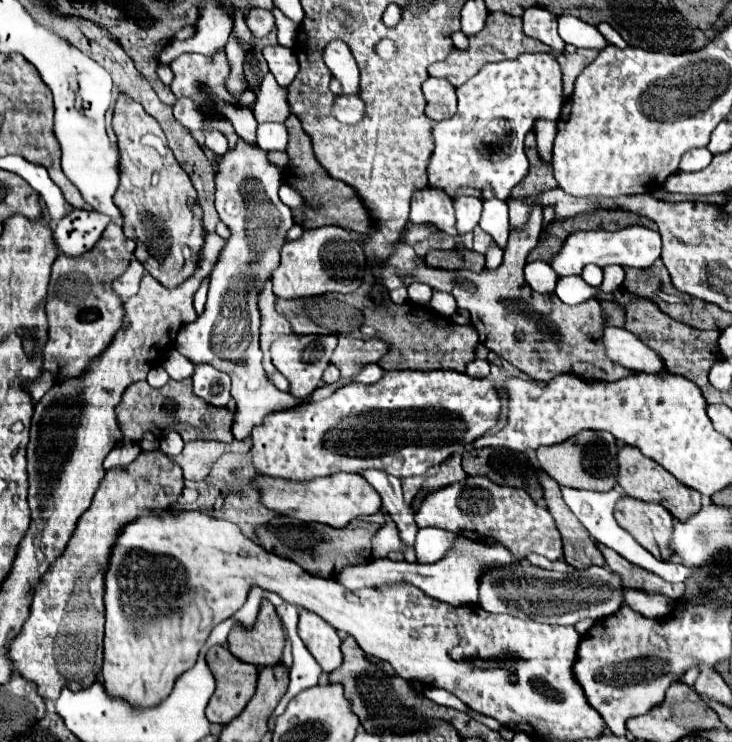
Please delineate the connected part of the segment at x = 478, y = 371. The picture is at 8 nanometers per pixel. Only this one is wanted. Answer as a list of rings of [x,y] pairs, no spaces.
[[[475,359],[466,366],[465,373],[473,378],[485,378],[490,372],[490,364],[488,360]]]

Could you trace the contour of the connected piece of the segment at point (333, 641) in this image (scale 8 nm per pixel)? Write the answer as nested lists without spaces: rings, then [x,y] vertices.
[[[300,610],[298,634],[324,672],[330,674],[332,670],[342,666],[344,658],[340,650],[340,638],[326,620],[316,616],[314,612]]]

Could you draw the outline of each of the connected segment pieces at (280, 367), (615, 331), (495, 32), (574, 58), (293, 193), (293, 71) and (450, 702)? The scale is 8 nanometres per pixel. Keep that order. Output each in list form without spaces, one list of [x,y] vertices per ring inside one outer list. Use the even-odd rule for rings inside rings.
[[[288,334],[288,336],[280,336],[278,340],[272,342],[270,346],[270,354],[272,354],[272,364],[276,366],[278,372],[282,372],[288,382],[288,394],[292,394],[294,398],[308,398],[318,384],[322,382],[322,374],[330,362],[332,350],[336,348],[336,336],[328,334],[328,336],[298,336],[298,334]]]
[[[606,328],[604,330],[604,348],[606,356],[616,364],[632,372],[662,372],[664,362],[644,346],[632,332],[624,328]]]
[[[490,12],[484,30],[482,30],[478,36],[472,36],[472,38],[470,38],[470,48],[468,48],[468,50],[458,50],[458,48],[454,48],[446,60],[434,62],[434,64],[428,68],[428,74],[430,74],[430,76],[436,76],[436,78],[444,78],[444,80],[448,80],[450,84],[462,86],[462,84],[464,84],[468,78],[472,78],[484,64],[488,64],[488,62],[500,62],[500,60],[508,60],[508,58],[516,58],[518,54],[524,54],[524,52],[552,52],[552,48],[546,46],[546,44],[542,44],[542,42],[536,40],[536,38],[526,36],[524,30],[522,30],[522,18],[510,16],[510,14],[506,14],[506,12]]]
[[[578,50],[576,54],[568,54],[568,58],[562,58],[562,54],[558,56],[560,64],[564,64],[564,94],[570,96],[578,74],[598,56],[598,50]]]
[[[284,184],[284,186],[280,188],[280,200],[282,200],[286,206],[298,208],[300,212],[302,212],[302,208],[304,208],[304,198],[302,198],[302,194],[300,194],[298,190],[294,190],[292,186],[288,186],[288,184]]]
[[[266,46],[266,62],[280,86],[290,86],[298,74],[298,60],[292,48]]]
[[[426,686],[422,692],[424,692],[430,700],[434,700],[434,702],[438,702],[438,704],[442,704],[442,706],[452,706],[452,708],[458,708],[458,710],[466,710],[466,704],[464,704],[464,702],[460,702],[454,694],[446,692],[446,690],[442,690],[442,688]]]

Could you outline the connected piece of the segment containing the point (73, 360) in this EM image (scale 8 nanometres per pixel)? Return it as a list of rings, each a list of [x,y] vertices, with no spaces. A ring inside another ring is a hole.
[[[110,222],[100,244],[96,244],[96,248],[88,252],[88,256],[58,256],[52,264],[46,298],[48,342],[42,354],[44,370],[52,372],[54,380],[62,382],[66,378],[80,376],[86,364],[108,346],[116,330],[122,326],[122,300],[110,288],[110,282],[126,270],[132,254],[134,242],[124,236],[120,226]],[[84,278],[90,284],[84,284]]]

